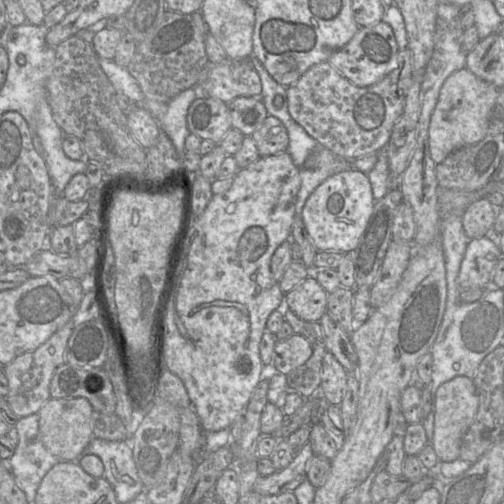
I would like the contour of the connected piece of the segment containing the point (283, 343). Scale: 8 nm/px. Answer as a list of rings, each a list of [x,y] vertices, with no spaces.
[[[294,334],[288,339],[277,341],[273,368],[284,375],[288,375],[306,363],[311,355],[312,346],[306,337]]]

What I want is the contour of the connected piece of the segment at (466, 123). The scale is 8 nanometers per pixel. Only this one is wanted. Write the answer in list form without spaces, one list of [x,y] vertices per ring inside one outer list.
[[[467,67],[448,76],[440,89],[428,129],[429,151],[435,164],[441,163],[454,150],[472,146],[486,136],[497,96],[497,87],[480,79]]]

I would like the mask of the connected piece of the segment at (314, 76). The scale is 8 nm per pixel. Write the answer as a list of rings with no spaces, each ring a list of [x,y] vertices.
[[[408,48],[399,50],[396,67],[381,81],[358,87],[327,61],[310,67],[297,82],[287,88],[291,117],[321,147],[346,160],[355,160],[385,149],[392,129],[401,116],[407,88],[412,77],[412,57]]]

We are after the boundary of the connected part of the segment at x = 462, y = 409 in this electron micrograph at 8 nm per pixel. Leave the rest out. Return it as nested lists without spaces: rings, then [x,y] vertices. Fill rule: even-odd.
[[[457,376],[439,386],[435,396],[435,422],[432,445],[439,462],[452,462],[460,458],[464,434],[478,411],[478,395],[474,381],[466,376]]]

